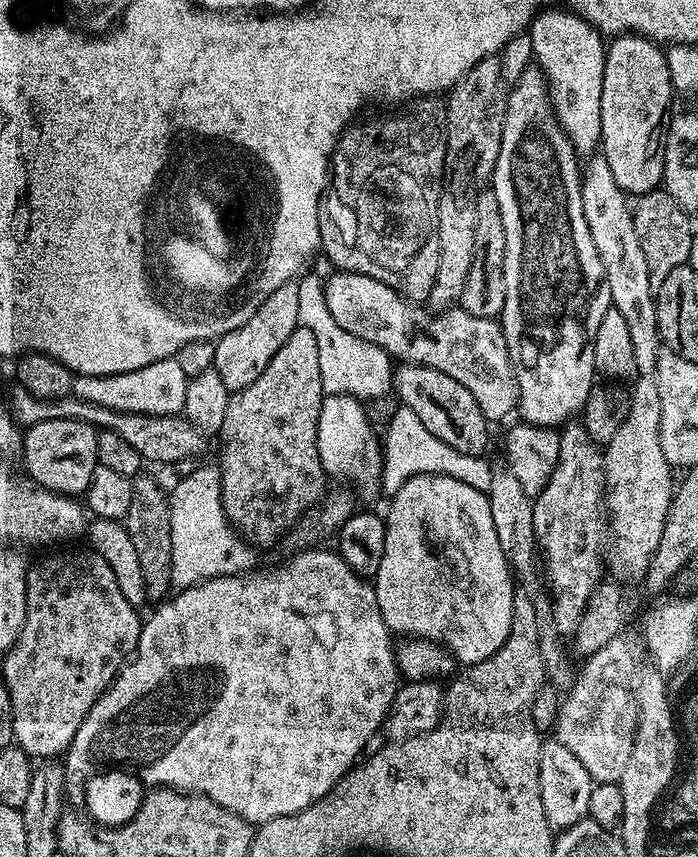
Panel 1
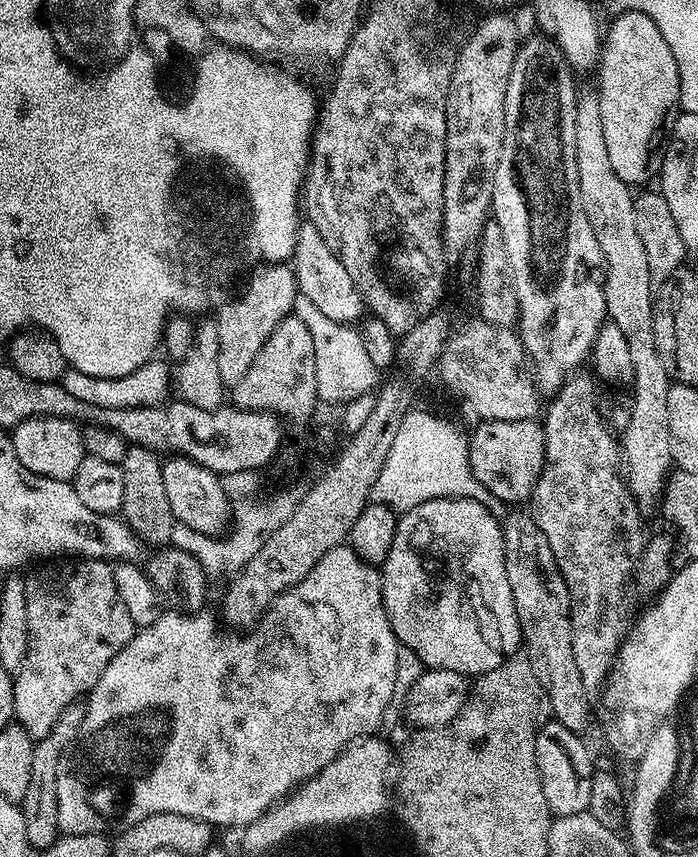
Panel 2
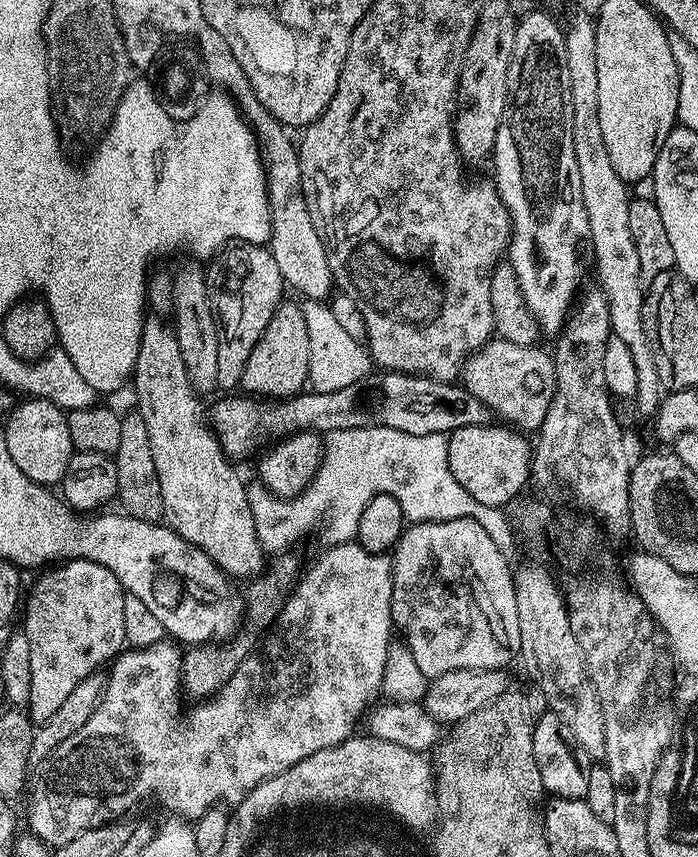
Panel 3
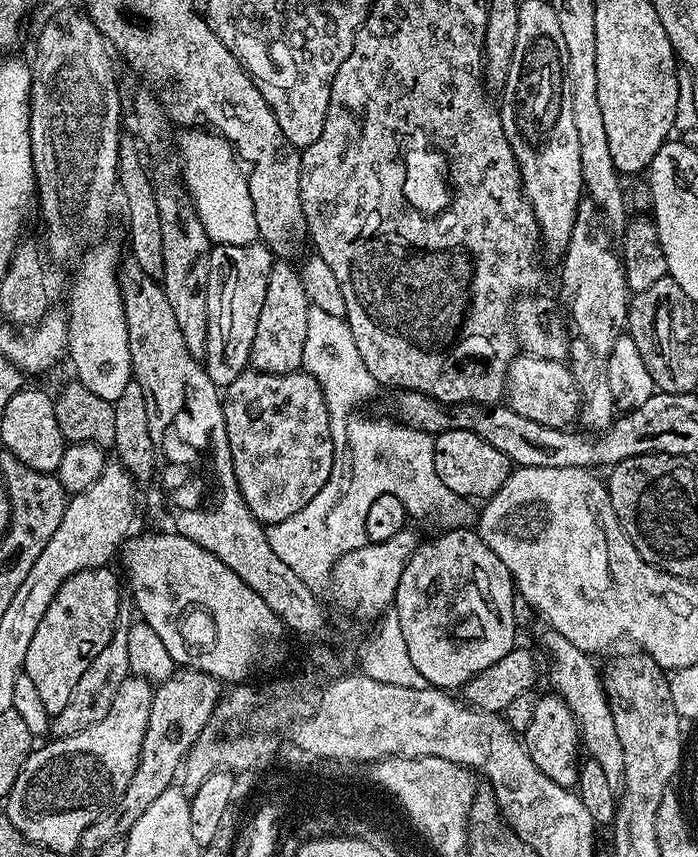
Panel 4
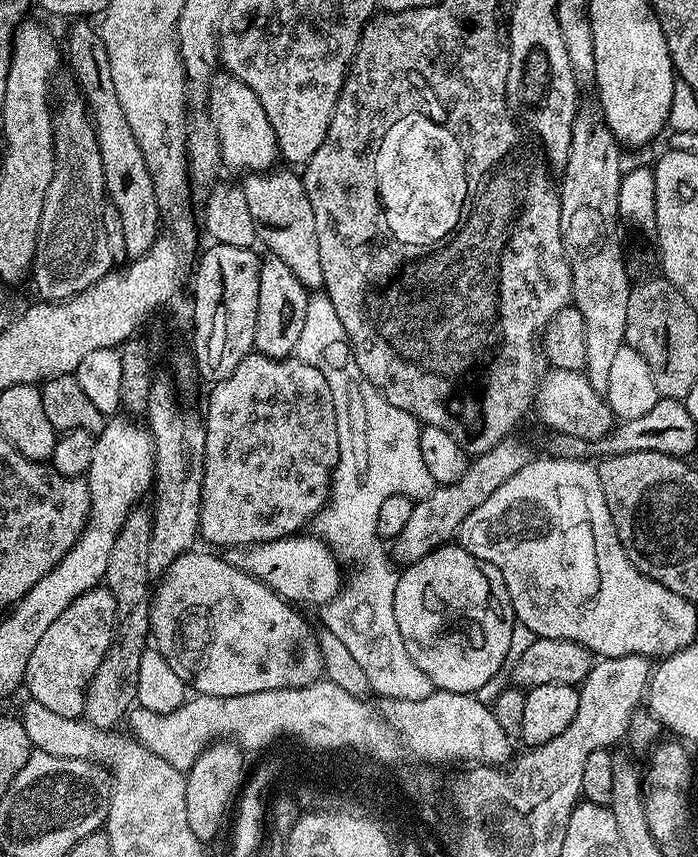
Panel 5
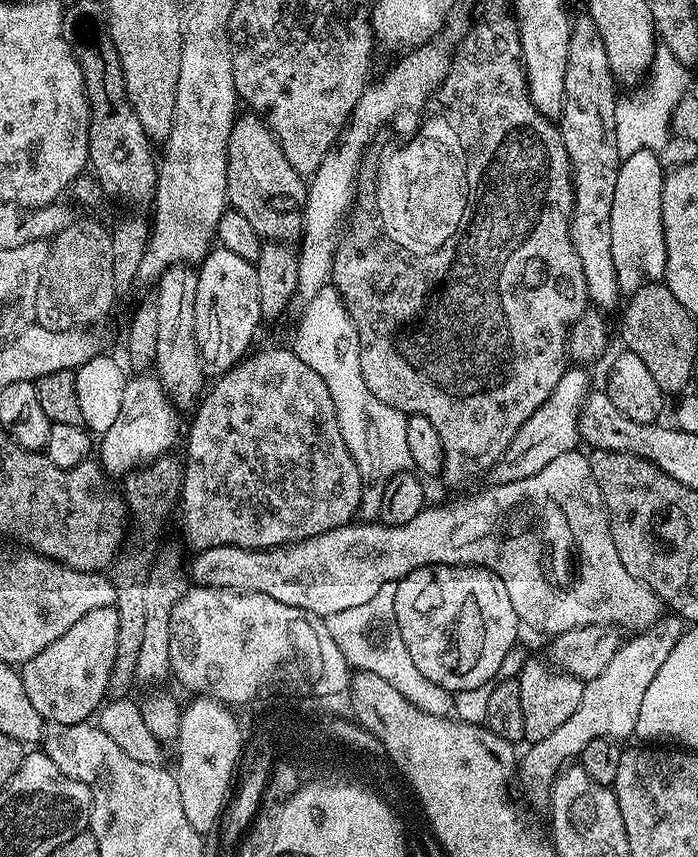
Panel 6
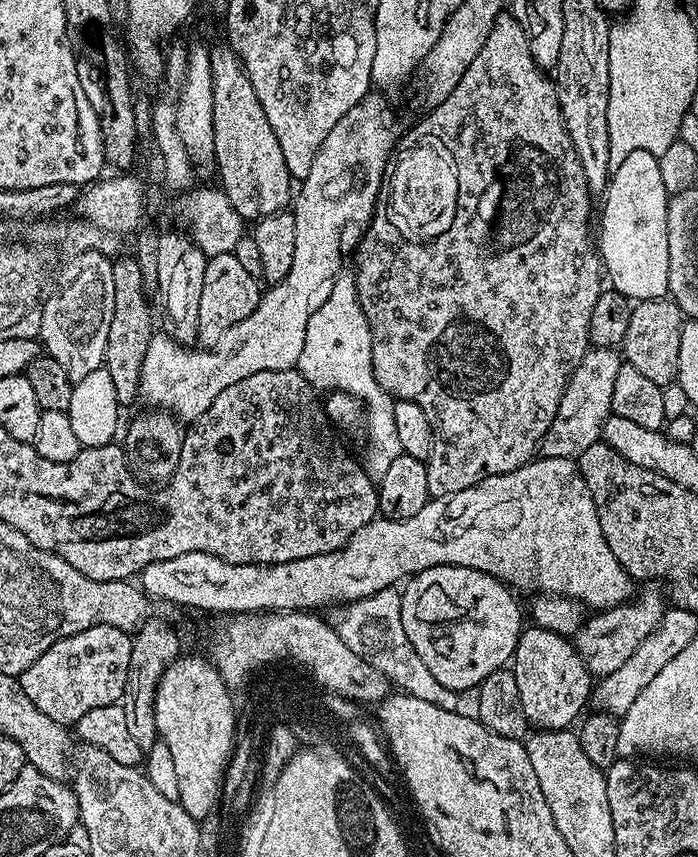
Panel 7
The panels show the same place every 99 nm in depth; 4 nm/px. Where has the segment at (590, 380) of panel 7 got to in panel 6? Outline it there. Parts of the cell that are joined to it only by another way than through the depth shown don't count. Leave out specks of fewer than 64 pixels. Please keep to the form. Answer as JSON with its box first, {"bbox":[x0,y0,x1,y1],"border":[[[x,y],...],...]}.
{"bbox":[492,366,590,484],"border":[[[572,366],[565,370],[558,386],[554,386],[550,398],[546,398],[546,402],[542,402],[542,406],[538,406],[538,410],[534,410],[534,414],[530,414],[526,422],[522,422],[518,434],[514,434],[510,446],[504,451],[504,457],[492,467],[492,484],[518,482],[520,478],[530,478],[530,474],[538,474],[542,466],[550,466],[554,458],[577,451],[582,440],[580,412],[584,409],[584,401],[588,399],[590,391],[588,376],[584,372],[587,371],[580,366]]]}

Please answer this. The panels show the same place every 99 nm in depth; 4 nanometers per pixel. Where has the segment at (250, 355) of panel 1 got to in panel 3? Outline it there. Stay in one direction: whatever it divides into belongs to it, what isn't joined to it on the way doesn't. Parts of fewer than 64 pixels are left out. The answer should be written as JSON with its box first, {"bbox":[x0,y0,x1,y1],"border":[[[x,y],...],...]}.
{"bbox":[212,243,286,390],"border":[[[233,243],[219,260],[221,270],[228,277],[220,289],[212,292],[212,307],[220,329],[216,387],[220,390],[236,390],[240,388],[242,370],[246,370],[246,358],[250,358],[250,350],[254,350],[274,310],[285,299],[286,285],[282,270],[278,270],[278,262],[274,262],[271,247],[263,244]]]}

